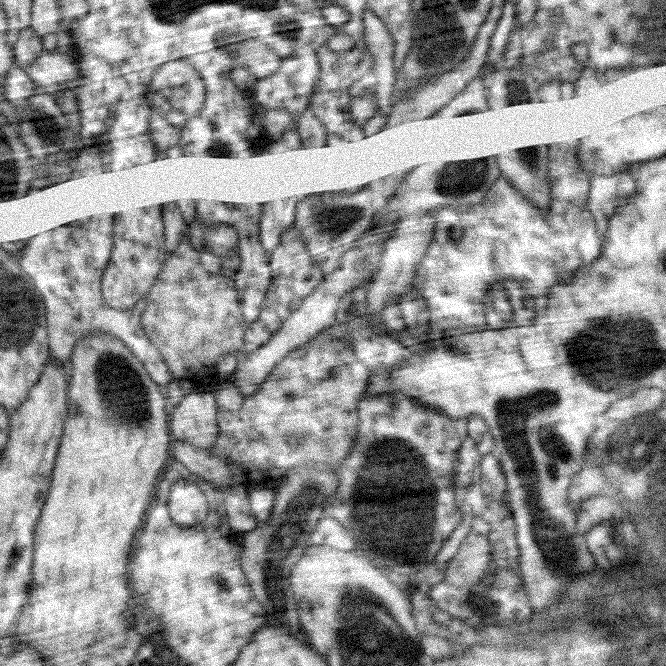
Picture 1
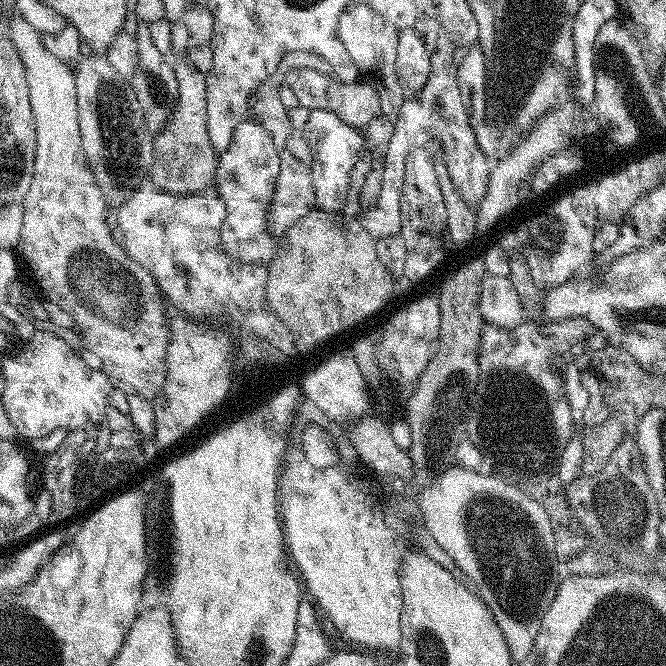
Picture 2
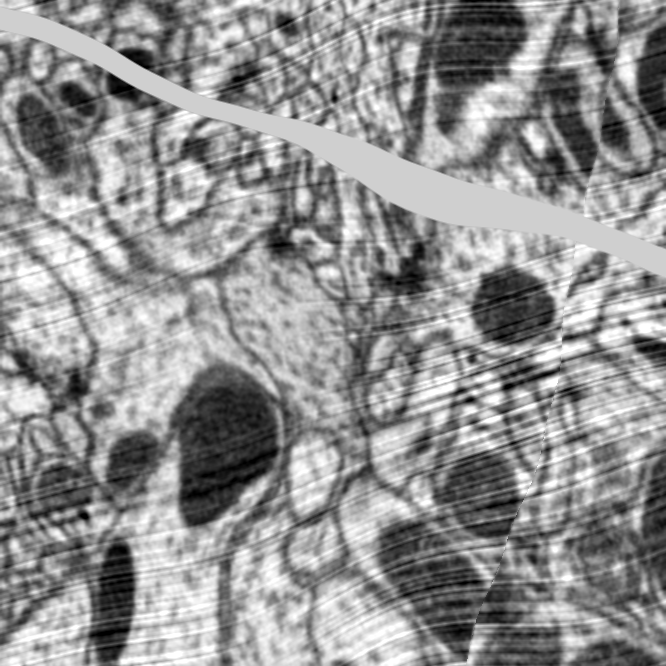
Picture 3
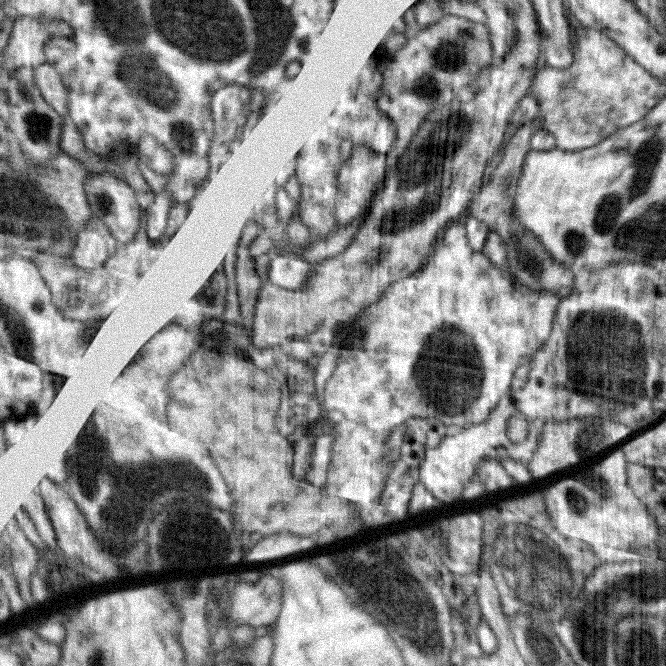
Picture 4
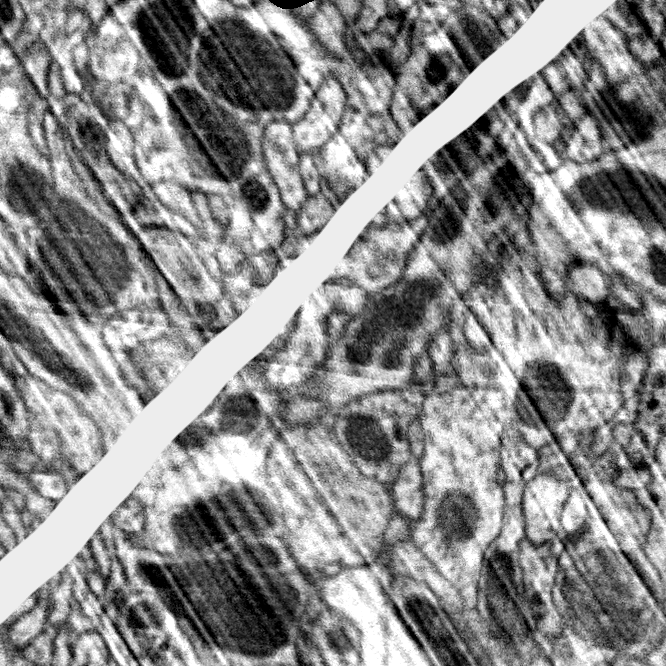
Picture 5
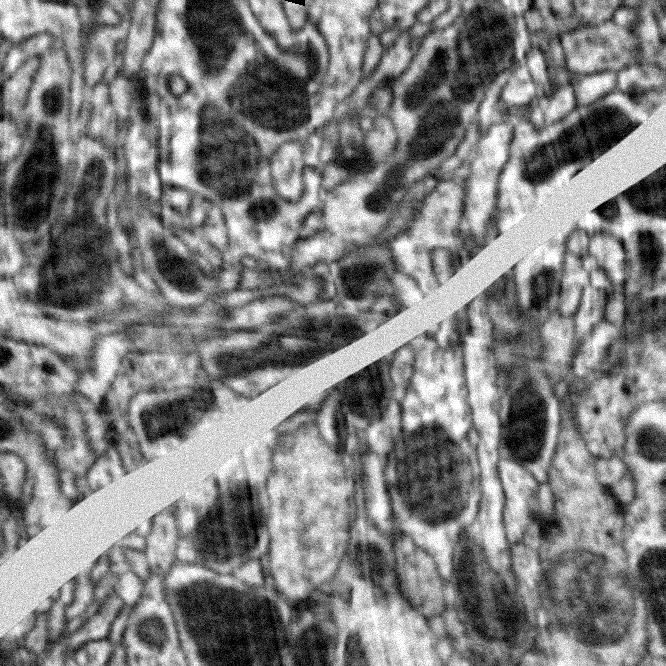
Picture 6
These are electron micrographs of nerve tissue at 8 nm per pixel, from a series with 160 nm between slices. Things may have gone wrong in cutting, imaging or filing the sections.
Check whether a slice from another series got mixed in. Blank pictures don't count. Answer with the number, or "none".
none

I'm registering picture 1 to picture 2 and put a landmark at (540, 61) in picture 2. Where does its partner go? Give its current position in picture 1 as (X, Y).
(442, 86)

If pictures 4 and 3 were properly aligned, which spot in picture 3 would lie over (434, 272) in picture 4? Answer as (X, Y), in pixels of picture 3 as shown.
(493, 171)

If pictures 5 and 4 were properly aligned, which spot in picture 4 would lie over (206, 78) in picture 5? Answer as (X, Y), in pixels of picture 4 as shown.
(156, 37)

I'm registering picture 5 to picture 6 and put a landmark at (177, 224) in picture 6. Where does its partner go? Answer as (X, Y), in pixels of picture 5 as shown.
(170, 214)

